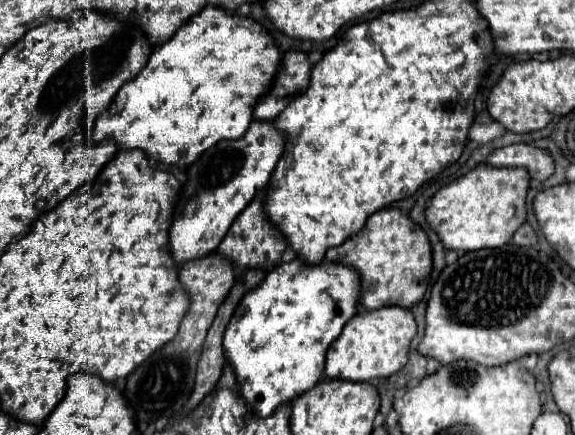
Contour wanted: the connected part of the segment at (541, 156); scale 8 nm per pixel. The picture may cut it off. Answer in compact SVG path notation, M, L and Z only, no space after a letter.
M512 144L494 150L486 164L490 166L514 166L514 168L526 168L530 178L536 182L544 182L554 172L554 162L548 152L528 146L528 144Z

